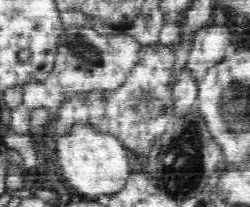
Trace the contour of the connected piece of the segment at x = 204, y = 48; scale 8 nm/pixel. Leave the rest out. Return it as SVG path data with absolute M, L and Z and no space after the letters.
M222 24L208 25L193 33L185 69L192 77L201 80L206 70L222 62L229 51L232 50L231 35L228 27Z

